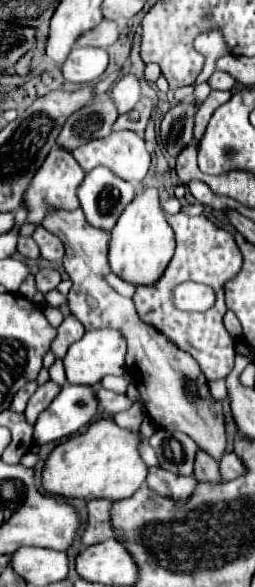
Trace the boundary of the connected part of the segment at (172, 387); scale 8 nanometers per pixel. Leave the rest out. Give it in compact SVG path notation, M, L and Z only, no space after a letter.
M80 207L72 211L50 209L44 217L44 223L40 225L50 233L54 233L66 247L62 263L74 283L68 293L70 311L80 319L86 331L108 327L120 331L120 335L124 337L128 345L126 371L136 381L136 387L144 401L146 415L150 415L154 425L158 425L160 429L164 427L166 431L184 431L206 453L210 453L216 461L220 461L220 457L226 451L222 403L212 399L198 363L188 353L176 349L176 345L172 345L172 341L166 339L162 333L158 333L152 325L144 323L136 313L134 301L118 295L104 281L104 275L110 273L108 265L110 235L104 233L102 229L92 227L86 221Z

